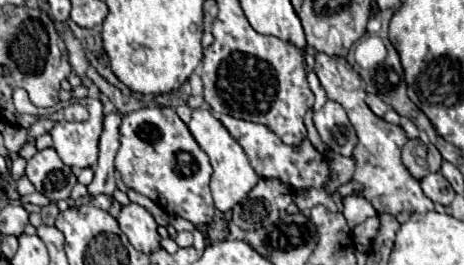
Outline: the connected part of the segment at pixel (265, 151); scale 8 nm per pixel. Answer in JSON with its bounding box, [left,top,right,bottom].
[219,115,329,189]

